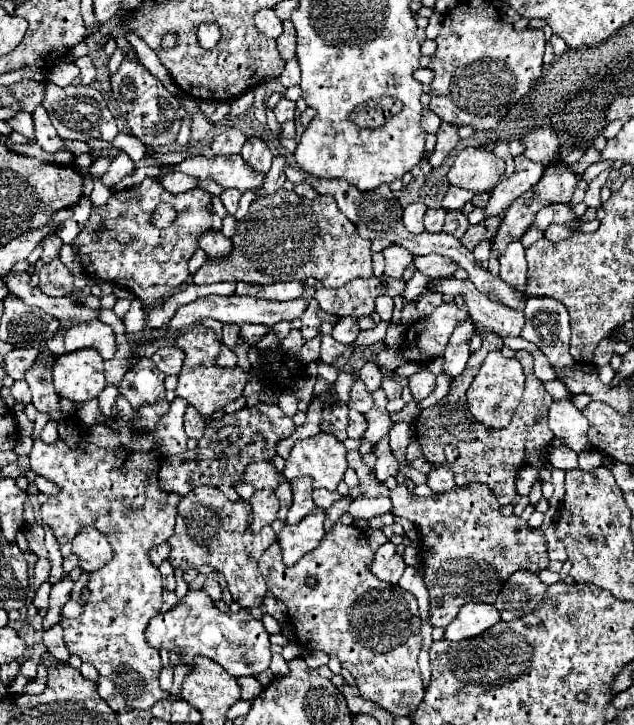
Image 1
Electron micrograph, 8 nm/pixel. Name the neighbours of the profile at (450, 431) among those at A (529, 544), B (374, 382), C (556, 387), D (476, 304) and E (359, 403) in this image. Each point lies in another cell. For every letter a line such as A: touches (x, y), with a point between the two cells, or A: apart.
A: touches (487, 486)
B: apart
C: touches (547, 391)
D: touches (489, 330)
E: apart

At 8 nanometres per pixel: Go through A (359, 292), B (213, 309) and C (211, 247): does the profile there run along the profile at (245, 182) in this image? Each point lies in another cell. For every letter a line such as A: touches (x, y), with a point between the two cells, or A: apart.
A: apart
B: apart
C: apart

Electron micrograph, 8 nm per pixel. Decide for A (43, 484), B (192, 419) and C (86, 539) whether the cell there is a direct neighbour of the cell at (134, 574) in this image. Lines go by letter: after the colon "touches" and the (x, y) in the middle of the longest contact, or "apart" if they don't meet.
A: touches (52, 483)
B: touches (183, 423)
C: touches (100, 533)

